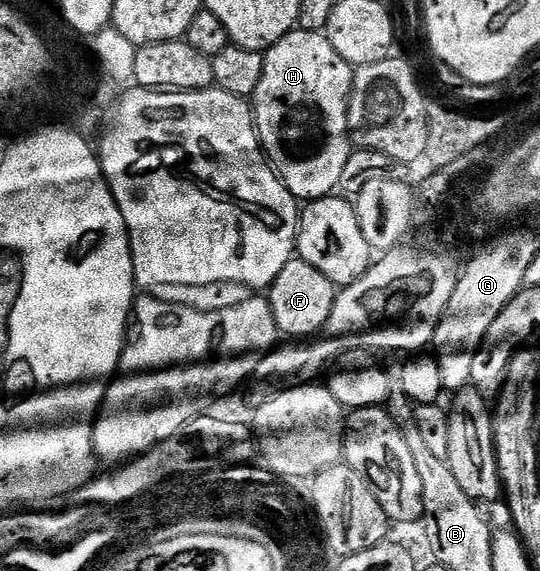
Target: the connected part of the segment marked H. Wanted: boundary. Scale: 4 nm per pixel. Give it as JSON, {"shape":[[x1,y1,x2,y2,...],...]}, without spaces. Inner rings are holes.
{"shape":[[295,28,285,33,271,49,265,50,264,75,252,98,254,126,258,128,258,140,262,143,263,153,282,178,286,190,299,202,319,201,321,197,331,196,338,189,344,163,348,163,352,152,352,142,348,136,348,111,353,86,354,69,339,55,336,47,332,47,325,32,313,33],[306,113,312,120,318,121,322,137,314,137,313,131,306,129]]}

